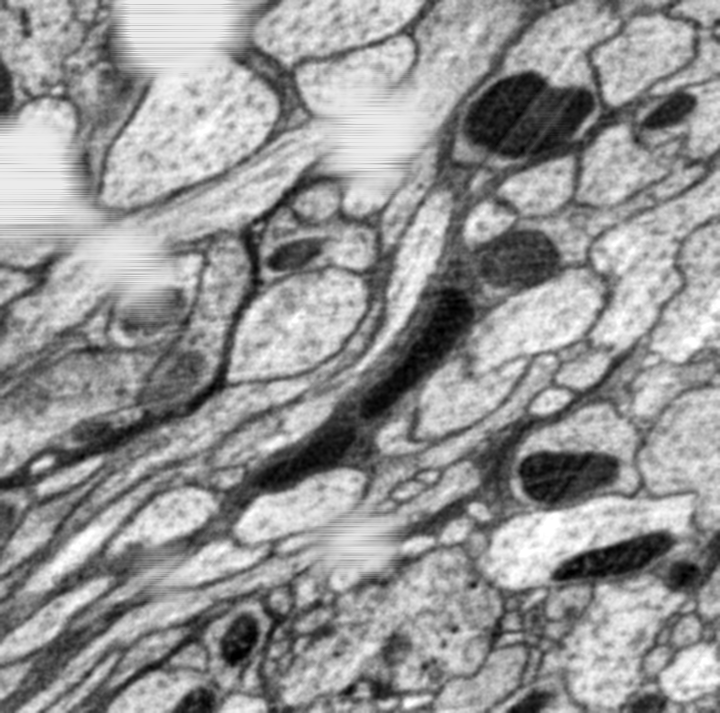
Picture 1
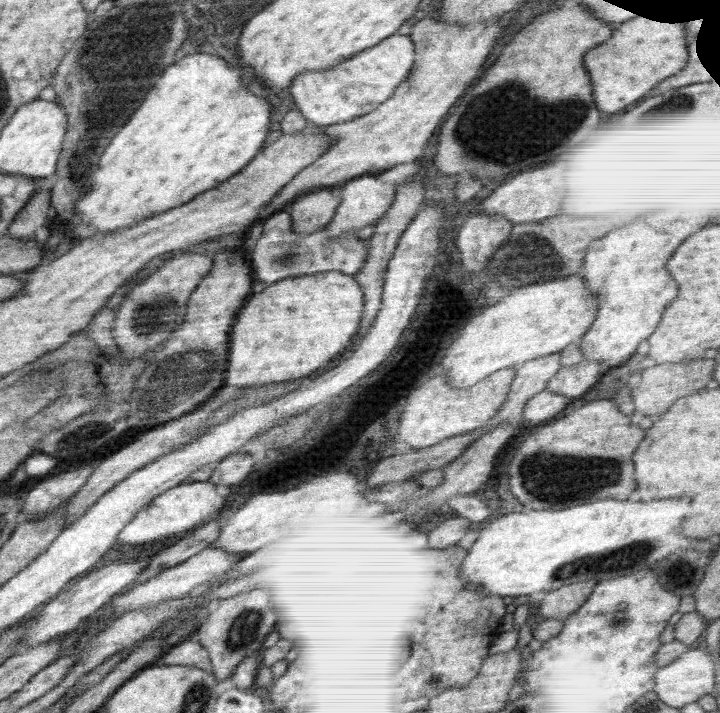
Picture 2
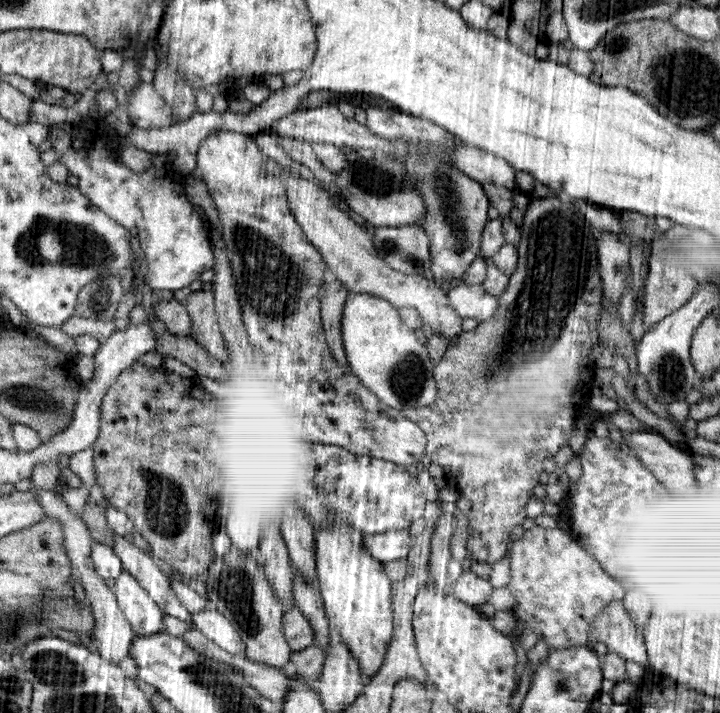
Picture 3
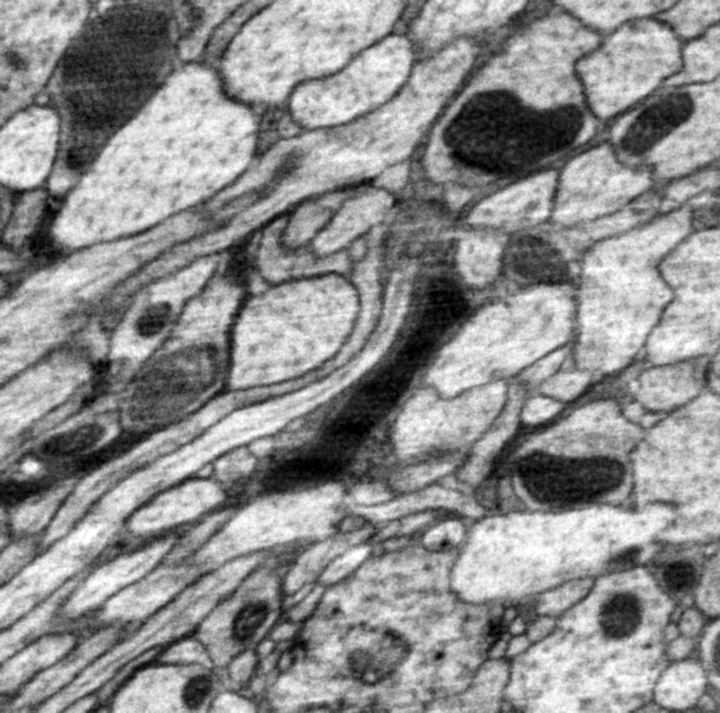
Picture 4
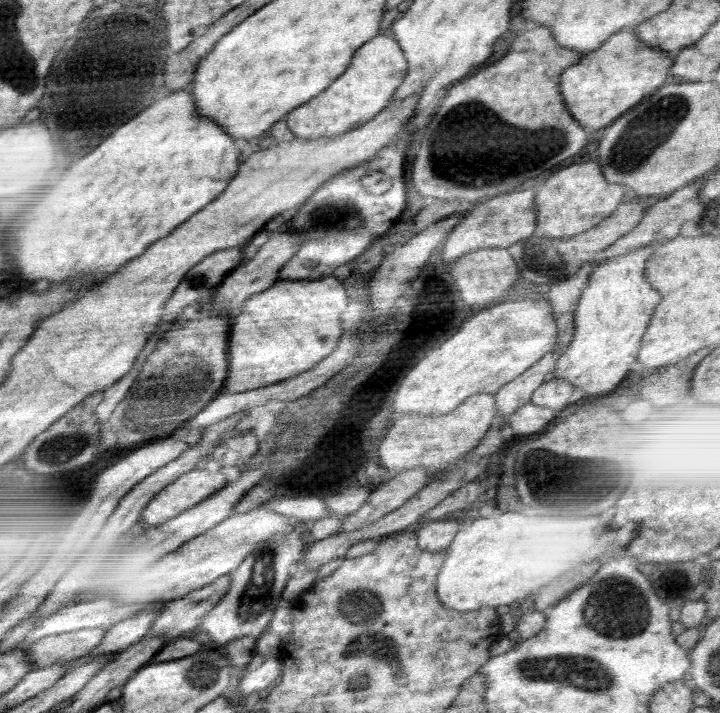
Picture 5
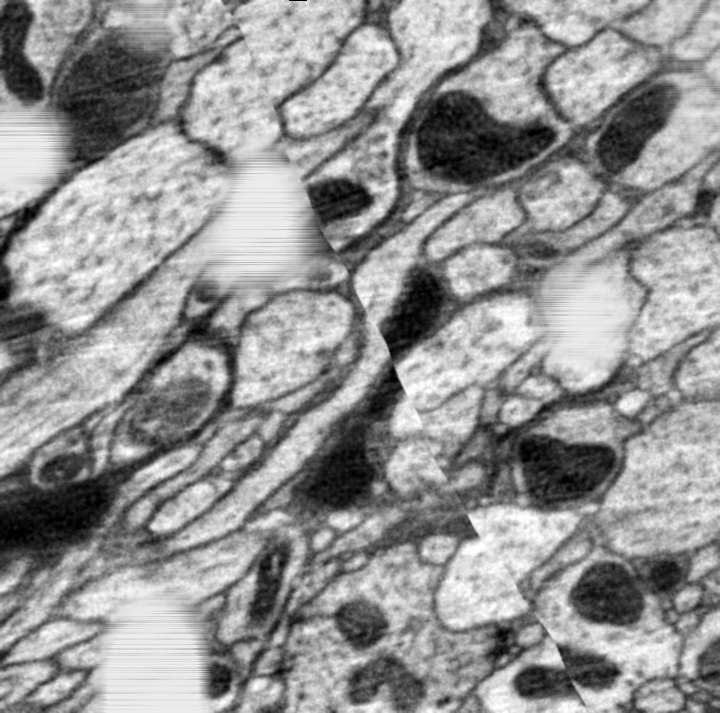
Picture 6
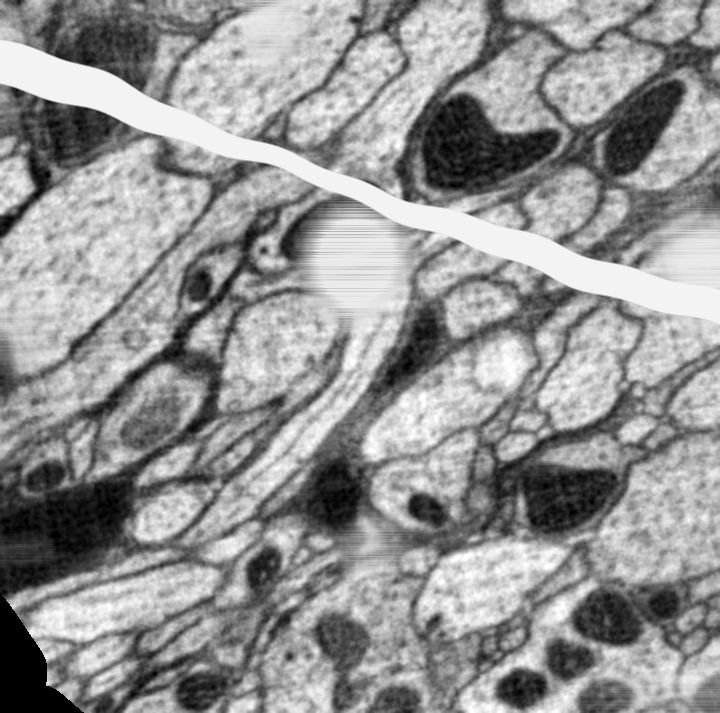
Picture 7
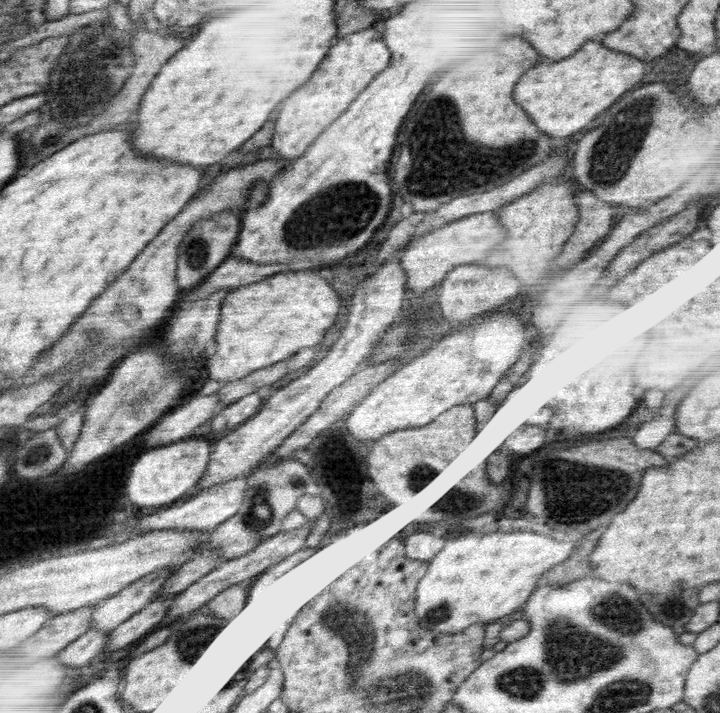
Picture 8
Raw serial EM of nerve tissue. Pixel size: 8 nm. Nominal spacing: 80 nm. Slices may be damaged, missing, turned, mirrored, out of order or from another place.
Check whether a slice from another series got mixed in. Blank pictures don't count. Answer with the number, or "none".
3

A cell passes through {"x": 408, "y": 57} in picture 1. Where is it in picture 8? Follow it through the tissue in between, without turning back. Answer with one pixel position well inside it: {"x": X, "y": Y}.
{"x": 349, "y": 66}

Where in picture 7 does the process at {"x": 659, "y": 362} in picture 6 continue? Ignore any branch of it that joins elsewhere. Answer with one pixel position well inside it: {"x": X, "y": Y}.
{"x": 655, "y": 401}

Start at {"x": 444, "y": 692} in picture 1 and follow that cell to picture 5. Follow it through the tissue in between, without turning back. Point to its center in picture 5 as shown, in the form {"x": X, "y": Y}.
{"x": 468, "y": 712}

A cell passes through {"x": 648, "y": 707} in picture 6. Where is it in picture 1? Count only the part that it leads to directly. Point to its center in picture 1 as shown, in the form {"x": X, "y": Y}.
{"x": 697, "y": 670}

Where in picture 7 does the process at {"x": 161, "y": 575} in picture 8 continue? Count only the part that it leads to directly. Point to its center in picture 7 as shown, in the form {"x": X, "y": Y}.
{"x": 88, "y": 660}

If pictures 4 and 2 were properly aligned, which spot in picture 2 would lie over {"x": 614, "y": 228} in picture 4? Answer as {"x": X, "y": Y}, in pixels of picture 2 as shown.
{"x": 614, "y": 228}

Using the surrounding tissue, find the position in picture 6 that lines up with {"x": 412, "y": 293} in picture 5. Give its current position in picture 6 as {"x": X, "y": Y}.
{"x": 406, "y": 281}

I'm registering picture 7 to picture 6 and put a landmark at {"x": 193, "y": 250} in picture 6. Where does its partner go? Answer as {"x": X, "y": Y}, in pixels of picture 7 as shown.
{"x": 183, "y": 250}

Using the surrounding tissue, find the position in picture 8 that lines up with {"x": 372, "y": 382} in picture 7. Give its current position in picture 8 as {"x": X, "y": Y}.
{"x": 373, "y": 353}

